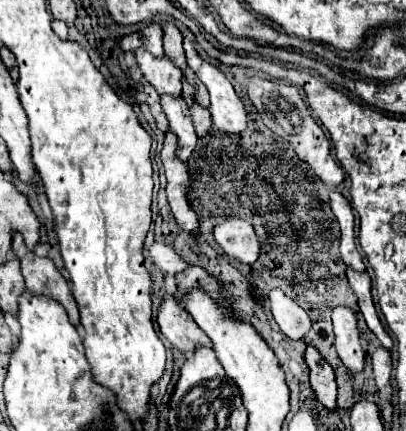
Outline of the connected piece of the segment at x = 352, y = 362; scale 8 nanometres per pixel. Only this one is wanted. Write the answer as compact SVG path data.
M335 307L331 317L335 327L335 347L343 365L351 371L361 371L365 363L365 351L361 349L355 311L351 307Z

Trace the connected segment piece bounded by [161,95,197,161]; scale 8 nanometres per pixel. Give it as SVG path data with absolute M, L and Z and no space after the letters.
M161 95L161 107L169 119L171 131L177 135L177 157L187 161L197 141L189 107L181 95Z

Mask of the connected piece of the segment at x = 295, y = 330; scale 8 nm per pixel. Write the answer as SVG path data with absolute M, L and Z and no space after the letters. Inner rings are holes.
M273 289L269 293L271 313L277 321L279 329L289 339L303 339L311 327L311 319L303 307L299 307L291 297L287 297L281 289Z

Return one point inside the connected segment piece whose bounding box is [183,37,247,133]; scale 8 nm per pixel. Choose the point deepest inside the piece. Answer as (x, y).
(227, 112)

